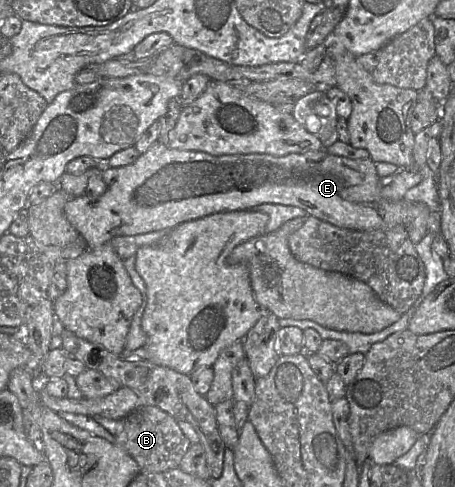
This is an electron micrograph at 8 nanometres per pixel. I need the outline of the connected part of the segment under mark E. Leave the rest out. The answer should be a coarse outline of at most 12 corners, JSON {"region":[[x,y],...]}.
{"region":[[155,142],[64,208],[89,249],[261,204],[406,227],[372,159]]}

